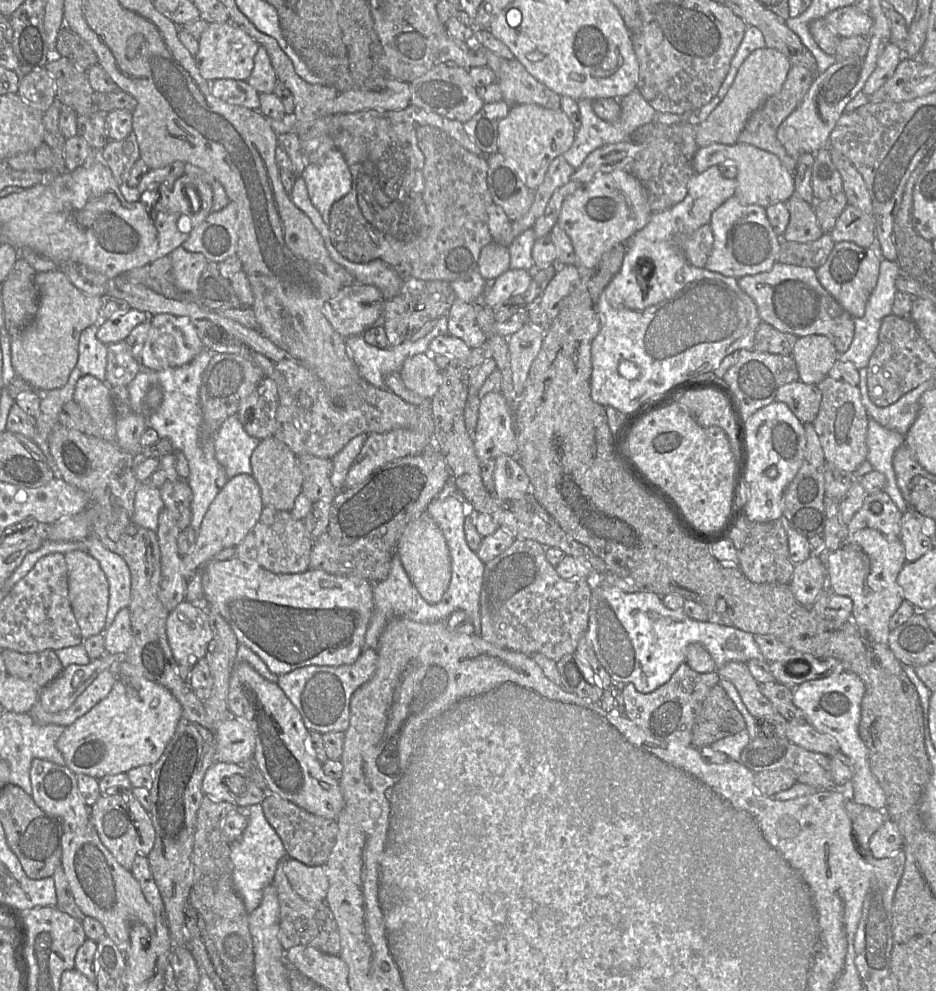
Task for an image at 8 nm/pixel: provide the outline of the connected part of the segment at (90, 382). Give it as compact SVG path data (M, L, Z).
M84 375L78 380L73 401L96 423L103 423L107 418L116 416L111 388L92 375Z

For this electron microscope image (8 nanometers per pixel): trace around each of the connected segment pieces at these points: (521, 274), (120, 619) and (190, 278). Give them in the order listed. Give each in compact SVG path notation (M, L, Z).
M509 269L500 275L486 295L487 305L494 309L510 298L523 293L532 280L533 272L524 269Z
M128 607L121 609L103 634L105 652L124 656L132 645L132 629Z
M179 246L169 258L176 288L185 294L196 294L201 273L208 263L204 255L188 252Z

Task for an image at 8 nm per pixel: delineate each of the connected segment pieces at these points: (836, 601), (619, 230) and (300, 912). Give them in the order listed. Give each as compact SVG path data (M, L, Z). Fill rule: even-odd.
M826 587L810 606L822 630L834 631L851 621L853 602L847 596L834 593Z
M629 170L601 174L565 198L558 225L569 236L580 270L591 270L602 256L618 244L624 244L649 222L652 215L646 194Z
M285 859L276 868L272 884L276 887L280 906L279 941L285 951L297 945L306 945L329 954L339 955L341 951L340 935L334 915L326 902L309 903L303 900L291 887L284 872Z

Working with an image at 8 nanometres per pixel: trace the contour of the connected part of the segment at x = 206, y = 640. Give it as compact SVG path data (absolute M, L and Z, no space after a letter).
M186 600L179 603L168 613L166 635L177 664L193 667L205 658L212 638L205 607Z

